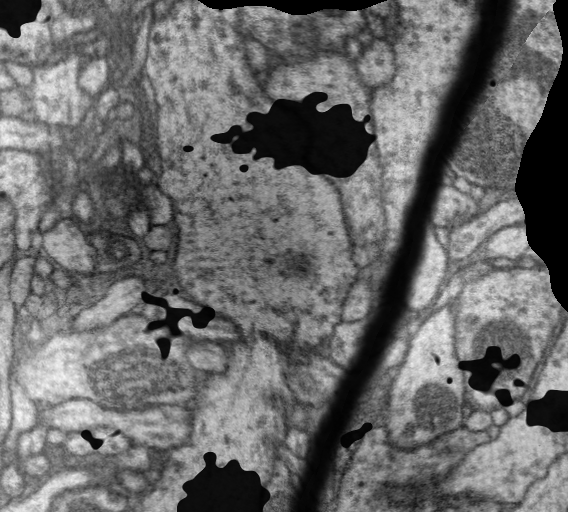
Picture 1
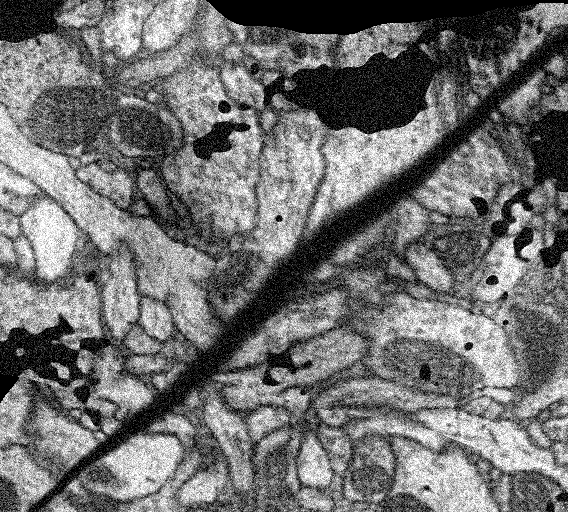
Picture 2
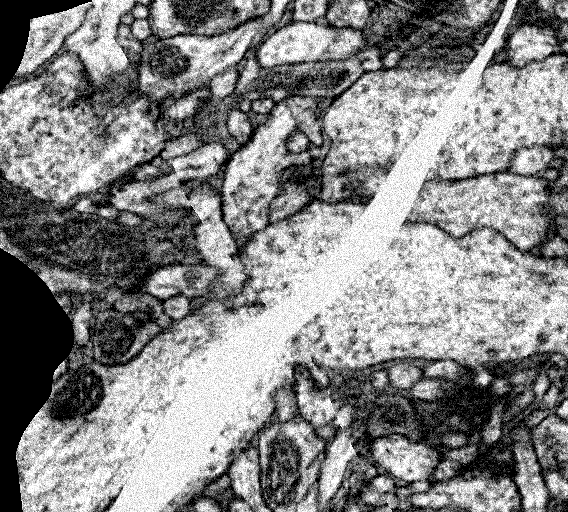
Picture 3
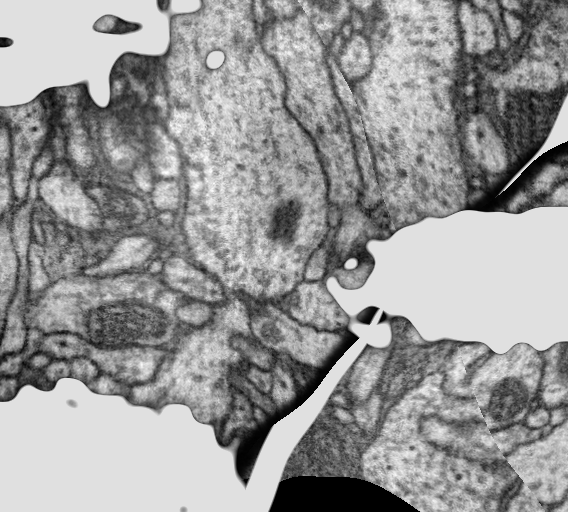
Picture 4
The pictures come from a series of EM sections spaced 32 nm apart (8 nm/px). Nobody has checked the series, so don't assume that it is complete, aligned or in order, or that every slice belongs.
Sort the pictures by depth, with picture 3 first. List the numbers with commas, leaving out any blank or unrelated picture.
3, 1, 4, 2

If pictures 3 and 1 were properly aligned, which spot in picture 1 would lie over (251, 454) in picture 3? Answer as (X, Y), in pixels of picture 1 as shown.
(173, 413)

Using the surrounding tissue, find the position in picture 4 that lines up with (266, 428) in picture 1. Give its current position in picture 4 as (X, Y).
(231, 365)

